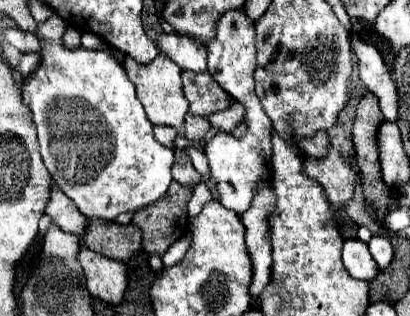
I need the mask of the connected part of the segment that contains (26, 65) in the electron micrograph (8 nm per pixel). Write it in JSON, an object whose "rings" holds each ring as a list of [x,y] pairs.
{"rings":[[[29,53],[29,55],[23,55],[21,63],[17,65],[17,71],[21,71],[23,75],[31,75],[31,71],[35,71],[35,67],[39,65],[39,57]]]}

